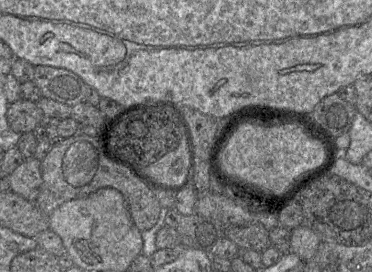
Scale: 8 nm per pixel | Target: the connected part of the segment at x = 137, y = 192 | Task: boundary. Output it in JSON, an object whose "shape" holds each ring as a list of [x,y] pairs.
{"shape":[[[77,133],[69,138],[56,139],[41,160],[42,185],[35,205],[45,215],[50,214],[63,203],[86,197],[101,188],[119,191],[127,204],[130,216],[140,231],[151,229],[158,221],[161,206],[154,194],[130,169],[114,159],[108,145],[99,137]]]}

